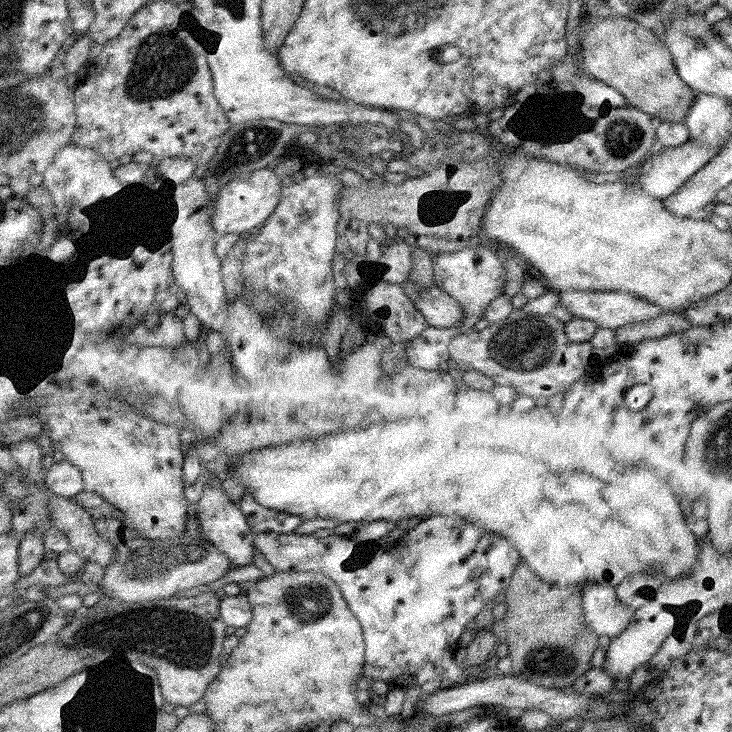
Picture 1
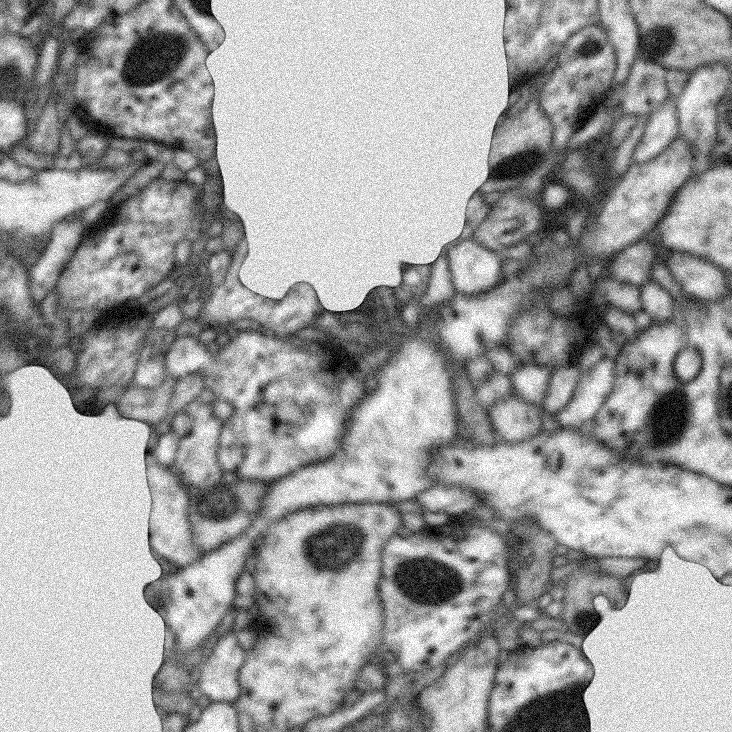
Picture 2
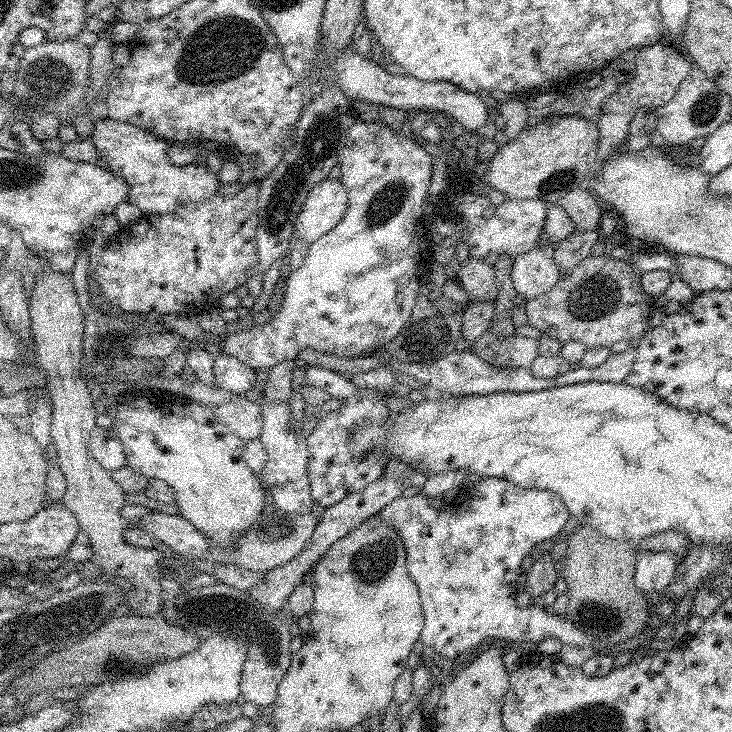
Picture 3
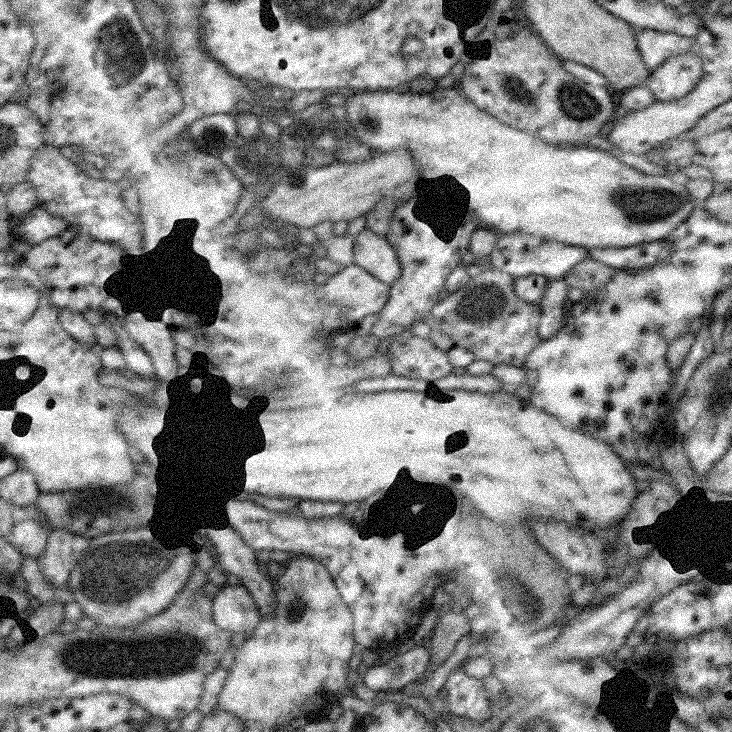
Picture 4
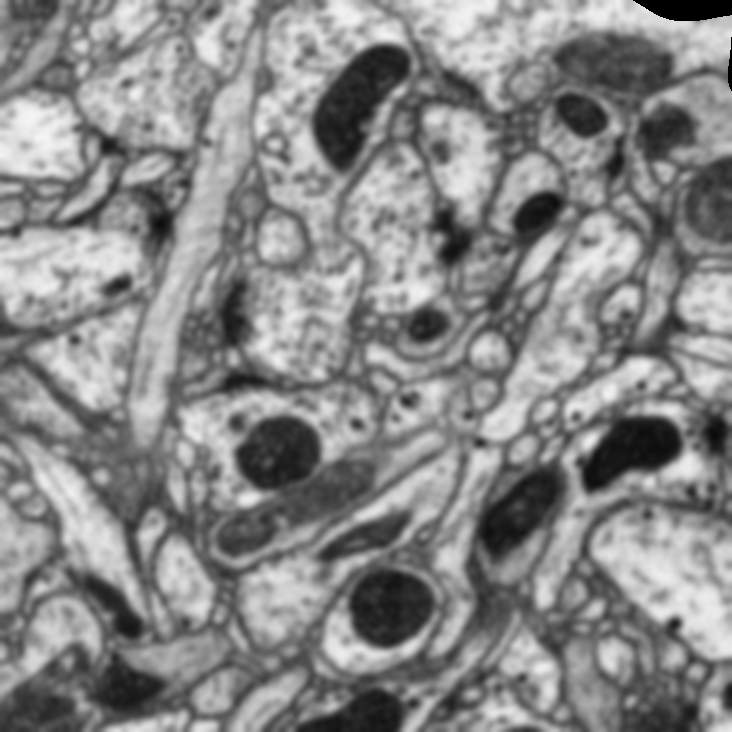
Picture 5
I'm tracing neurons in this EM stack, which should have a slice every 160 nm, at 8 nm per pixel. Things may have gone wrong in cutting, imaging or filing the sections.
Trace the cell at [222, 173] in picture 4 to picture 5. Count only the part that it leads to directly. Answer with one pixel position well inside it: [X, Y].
[279, 238]

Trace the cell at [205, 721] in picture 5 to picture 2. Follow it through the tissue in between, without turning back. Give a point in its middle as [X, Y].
[217, 726]

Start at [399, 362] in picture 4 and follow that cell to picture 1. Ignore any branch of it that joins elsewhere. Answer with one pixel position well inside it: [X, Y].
[472, 403]

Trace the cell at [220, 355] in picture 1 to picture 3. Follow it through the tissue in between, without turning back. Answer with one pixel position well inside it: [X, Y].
[276, 390]

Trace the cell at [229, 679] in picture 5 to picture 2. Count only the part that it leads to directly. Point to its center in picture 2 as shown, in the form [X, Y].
[218, 681]

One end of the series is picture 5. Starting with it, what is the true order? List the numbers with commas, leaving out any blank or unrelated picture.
5, 2, 3, 1, 4

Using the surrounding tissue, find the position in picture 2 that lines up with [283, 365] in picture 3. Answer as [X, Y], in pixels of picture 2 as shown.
[222, 330]

